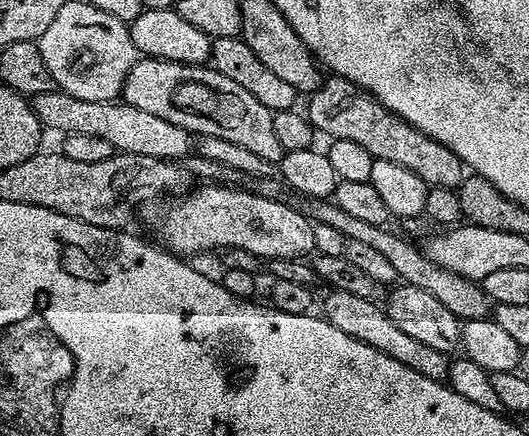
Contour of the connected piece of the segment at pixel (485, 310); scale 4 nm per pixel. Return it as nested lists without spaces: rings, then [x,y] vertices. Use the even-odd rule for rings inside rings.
[[[199,153],[186,156],[183,165],[187,169],[189,176],[194,177],[196,180],[197,178],[205,179],[201,181],[210,181],[215,185],[241,186],[244,190],[251,191],[259,197],[287,200],[289,206],[294,207],[299,213],[303,213],[313,223],[332,225],[334,229],[339,229],[339,233],[343,233],[343,237],[348,242],[358,243],[359,245],[371,245],[371,249],[378,250],[379,253],[383,253],[383,257],[387,257],[387,261],[391,261],[391,265],[395,268],[397,279],[402,284],[418,287],[426,293],[432,293],[445,308],[451,309],[451,313],[455,313],[455,317],[459,320],[490,318],[491,301],[478,280],[459,277],[459,273],[451,273],[451,269],[443,269],[439,265],[435,265],[435,261],[427,258],[424,250],[418,244],[416,247],[415,244],[408,243],[405,239],[400,239],[395,232],[389,231],[390,229],[386,226],[367,225],[367,221],[362,221],[355,217],[350,217],[348,213],[343,213],[343,209],[339,209],[332,201],[306,199],[296,193],[291,194],[289,188],[285,186],[280,178],[253,177],[247,173],[239,173],[239,169],[223,165],[223,161],[213,161],[210,158],[205,158]]]

